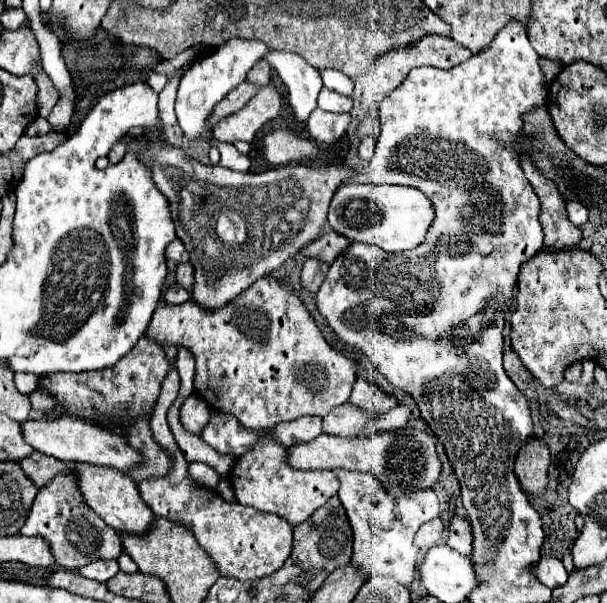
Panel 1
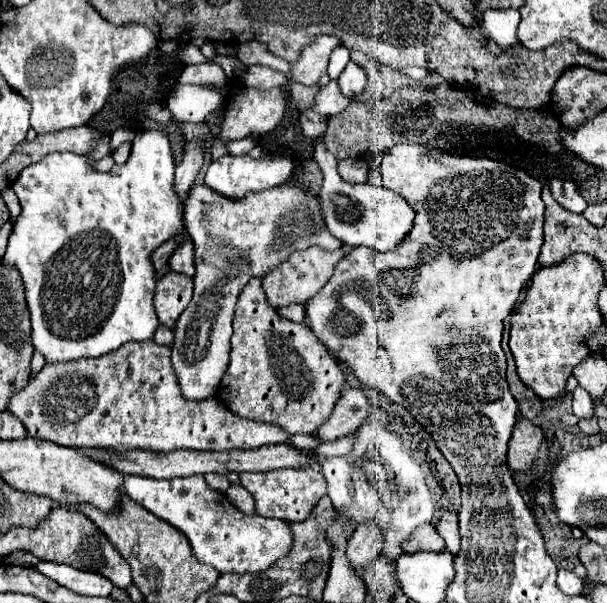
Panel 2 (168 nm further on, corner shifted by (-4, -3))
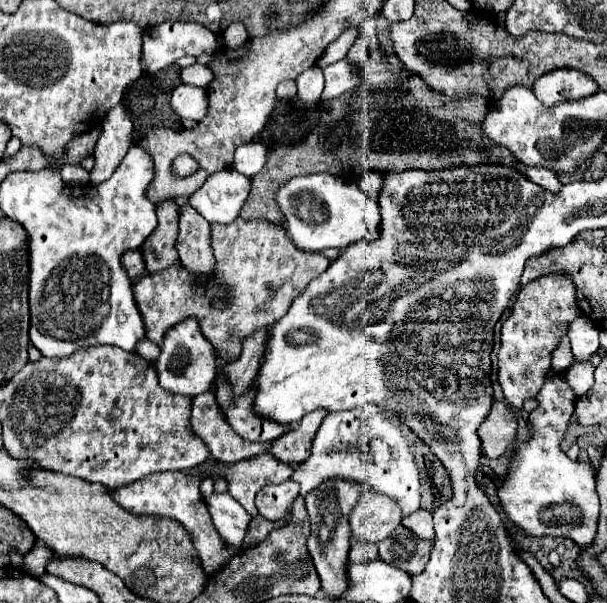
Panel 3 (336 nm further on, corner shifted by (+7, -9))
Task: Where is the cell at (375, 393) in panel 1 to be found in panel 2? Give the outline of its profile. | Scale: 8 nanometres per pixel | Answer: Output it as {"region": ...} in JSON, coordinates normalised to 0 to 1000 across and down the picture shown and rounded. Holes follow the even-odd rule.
{"region":[[[572,647],[549,673],[545,690],[532,706],[519,713],[519,726],[529,733],[555,730],[562,723],[572,723],[588,710],[611,683],[611,667],[595,647]]]}

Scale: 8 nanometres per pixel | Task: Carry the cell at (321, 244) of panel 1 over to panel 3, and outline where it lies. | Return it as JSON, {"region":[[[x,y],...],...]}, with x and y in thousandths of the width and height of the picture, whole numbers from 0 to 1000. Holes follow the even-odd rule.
{"region":[[[392,362],[382,371],[349,371],[349,415],[356,425],[356,444],[343,458],[343,481],[339,454],[323,458],[303,441],[241,454],[221,471],[221,498],[237,527],[241,557],[260,574],[267,574],[267,557],[277,544],[306,524],[323,524],[333,554],[353,570],[359,594],[389,597],[395,590],[395,564],[458,534],[461,524],[474,517],[484,494],[544,441],[544,431],[524,418],[488,415],[488,408],[474,401],[465,375],[432,365],[405,368]],[[359,468],[382,478],[379,507],[366,511],[359,501],[353,488]]]}

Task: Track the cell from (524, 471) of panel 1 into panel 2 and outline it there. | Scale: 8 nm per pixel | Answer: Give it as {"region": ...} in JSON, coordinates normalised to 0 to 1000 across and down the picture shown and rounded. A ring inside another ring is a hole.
{"region":[[[852,690],[852,700],[845,706],[845,720],[839,726],[839,746],[835,746],[835,769],[842,779],[868,779],[885,760],[885,746],[891,736],[895,716],[888,706],[875,703],[875,697]]]}

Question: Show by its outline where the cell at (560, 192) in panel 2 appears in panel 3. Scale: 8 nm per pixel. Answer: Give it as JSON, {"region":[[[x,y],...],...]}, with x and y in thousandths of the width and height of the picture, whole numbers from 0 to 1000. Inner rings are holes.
{"region":[[[880,275],[880,279],[870,279],[867,282],[867,295],[876,299],[880,305],[900,312],[903,318],[909,322],[919,322],[923,318],[923,299],[916,295],[916,289],[909,282],[900,282],[900,279],[890,279],[890,275]]]}

